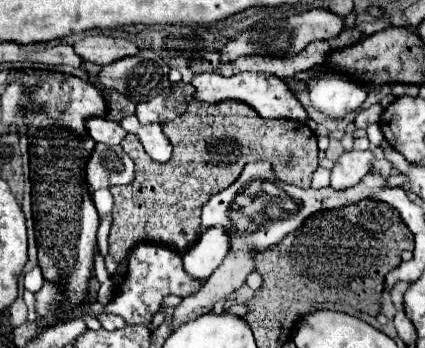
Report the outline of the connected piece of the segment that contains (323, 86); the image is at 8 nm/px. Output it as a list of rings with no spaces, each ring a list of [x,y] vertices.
[[[322,69],[322,73],[296,73],[294,77],[308,85],[312,105],[328,117],[344,117],[360,109],[368,93],[368,89],[352,77],[344,77],[342,73],[332,73],[326,69]]]

